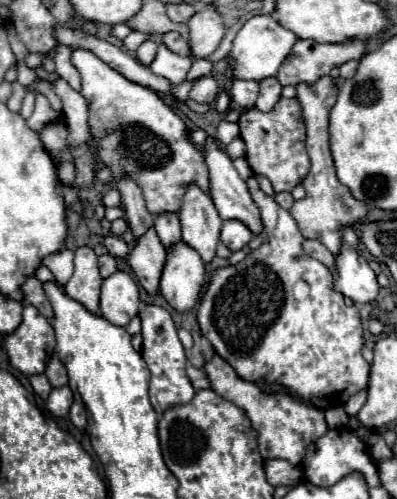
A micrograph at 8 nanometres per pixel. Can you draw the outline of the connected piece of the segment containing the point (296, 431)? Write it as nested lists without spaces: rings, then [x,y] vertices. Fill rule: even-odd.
[[[214,355],[214,359],[204,365],[204,369],[212,383],[212,389],[224,399],[236,403],[240,409],[246,411],[248,419],[252,419],[252,427],[258,433],[258,449],[264,459],[285,459],[293,465],[300,465],[306,455],[306,449],[328,431],[324,411],[286,393],[266,395],[254,383],[240,379],[236,371],[218,355]]]

